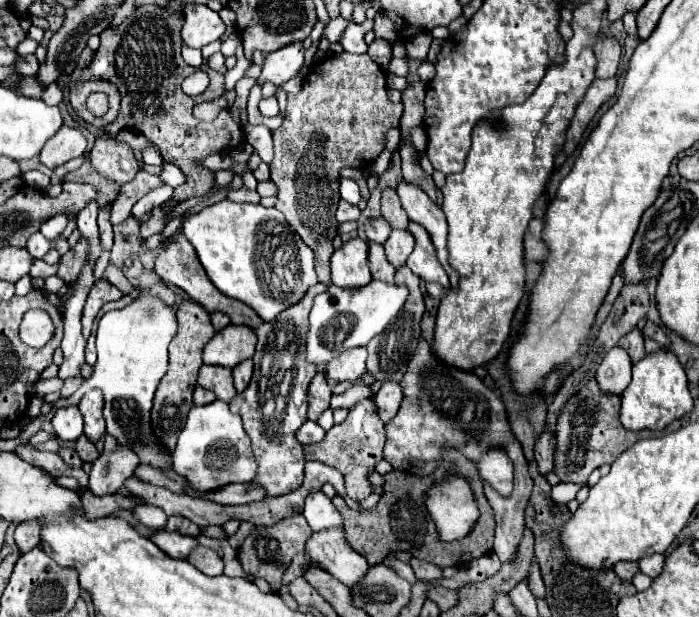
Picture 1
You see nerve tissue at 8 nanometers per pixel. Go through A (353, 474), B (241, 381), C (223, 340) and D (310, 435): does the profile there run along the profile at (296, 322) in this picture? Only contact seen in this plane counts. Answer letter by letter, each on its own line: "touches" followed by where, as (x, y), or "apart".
A: touches (303, 453)
B: touches (248, 383)
C: touches (255, 345)
D: touches (297, 431)

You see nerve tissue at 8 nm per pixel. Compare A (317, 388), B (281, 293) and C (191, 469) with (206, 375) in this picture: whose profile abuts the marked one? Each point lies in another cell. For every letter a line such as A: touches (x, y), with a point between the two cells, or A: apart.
A: apart
B: apart
C: touches (222, 400)

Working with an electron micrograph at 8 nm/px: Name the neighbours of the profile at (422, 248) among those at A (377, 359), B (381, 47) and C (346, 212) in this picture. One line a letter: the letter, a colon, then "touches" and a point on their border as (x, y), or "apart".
A: touches (413, 272)
B: apart
C: apart

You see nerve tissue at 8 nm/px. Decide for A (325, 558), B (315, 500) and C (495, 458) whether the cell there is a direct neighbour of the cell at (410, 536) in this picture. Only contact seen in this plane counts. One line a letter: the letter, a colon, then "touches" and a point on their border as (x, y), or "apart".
A: touches (353, 547)
B: touches (337, 510)
C: touches (477, 473)

